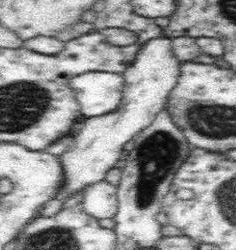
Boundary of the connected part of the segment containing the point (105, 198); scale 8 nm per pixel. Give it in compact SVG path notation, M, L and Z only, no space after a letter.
M106 180L90 184L81 190L81 209L97 220L113 218L117 212L115 192L116 186Z

